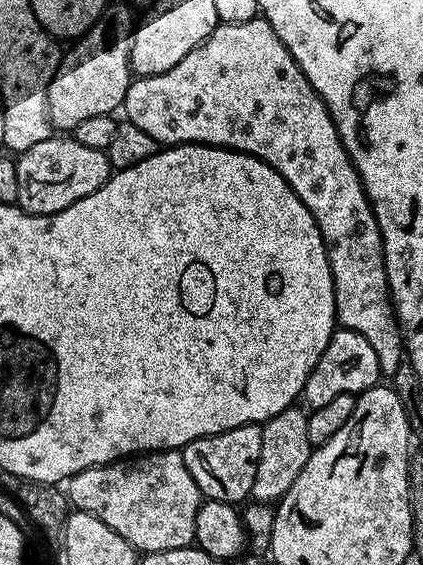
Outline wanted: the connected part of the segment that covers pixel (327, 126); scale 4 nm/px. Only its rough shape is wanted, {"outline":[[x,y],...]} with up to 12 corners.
{"outline":[[267,19],[220,23],[121,111],[269,164],[317,221],[338,326],[405,361],[383,238]]}

